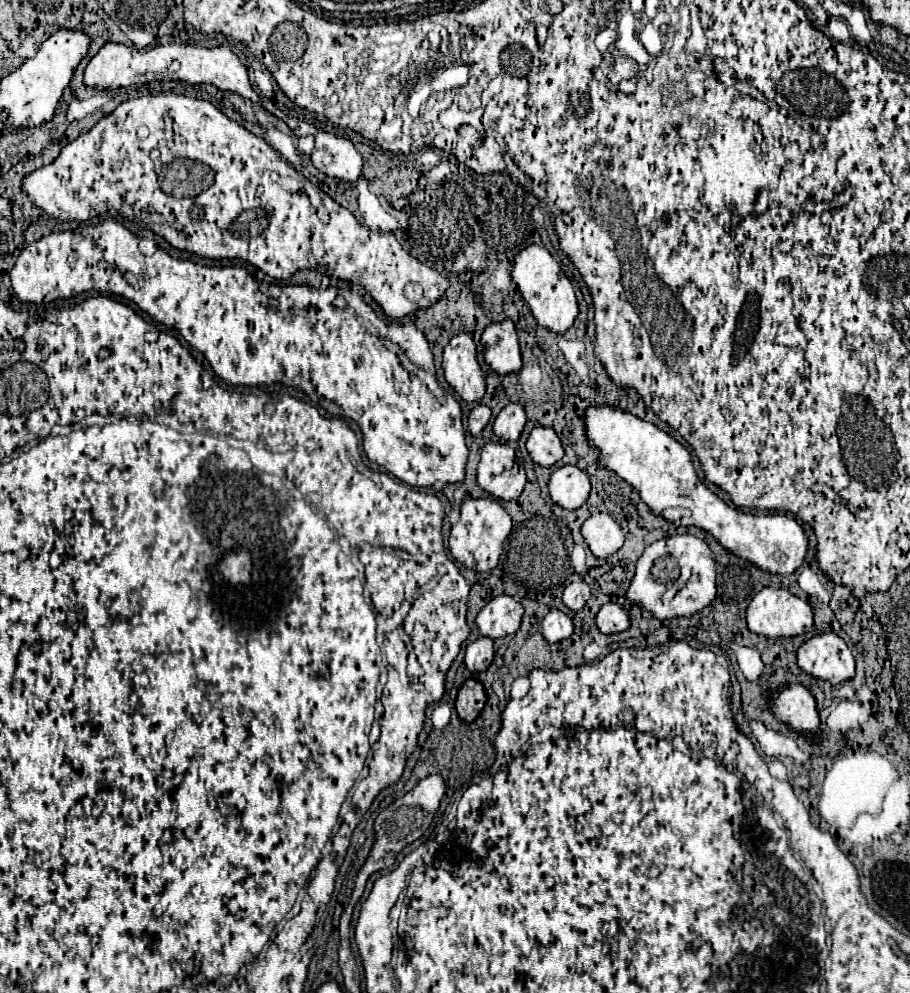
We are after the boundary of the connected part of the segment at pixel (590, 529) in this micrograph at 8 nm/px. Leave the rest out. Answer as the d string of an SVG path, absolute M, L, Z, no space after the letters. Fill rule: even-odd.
M607 512L593 514L589 520L585 520L581 534L587 546L591 548L593 556L597 558L607 558L615 554L625 542L625 534L621 526Z

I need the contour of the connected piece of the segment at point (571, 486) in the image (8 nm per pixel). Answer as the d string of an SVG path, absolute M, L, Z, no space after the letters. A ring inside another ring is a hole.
M561 466L549 478L551 500L567 510L581 508L591 492L589 476L577 466Z

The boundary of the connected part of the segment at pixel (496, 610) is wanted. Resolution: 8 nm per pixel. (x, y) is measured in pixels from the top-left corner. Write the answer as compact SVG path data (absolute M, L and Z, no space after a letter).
M497 596L477 614L477 626L483 636L503 638L515 634L523 620L523 604L513 596Z

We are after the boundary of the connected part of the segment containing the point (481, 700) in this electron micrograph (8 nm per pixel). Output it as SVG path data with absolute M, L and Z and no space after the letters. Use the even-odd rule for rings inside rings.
M469 678L459 688L455 708L457 708L461 720L473 722L481 714L481 710L485 708L485 702L487 702L487 692L485 692L483 684L479 680L475 680L475 678Z

